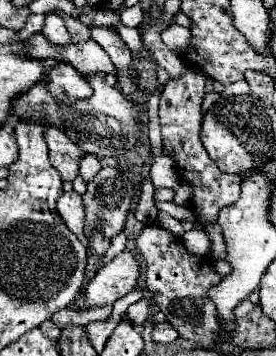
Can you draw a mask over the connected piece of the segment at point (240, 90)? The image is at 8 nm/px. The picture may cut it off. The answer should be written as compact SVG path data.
M243 79L243 81L237 81L237 83L231 83L231 85L223 87L223 93L221 93L221 96L235 97L238 95L245 95L245 93L249 93L249 85L247 85L247 81Z

